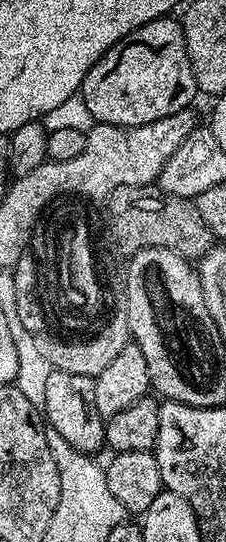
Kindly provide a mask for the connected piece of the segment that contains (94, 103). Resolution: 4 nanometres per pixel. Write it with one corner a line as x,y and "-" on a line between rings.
162,18
139,26
131,34
124,36
118,44
108,48
103,58
99,58
99,62
95,62
95,66
91,66
91,70
85,75
79,94
83,102
87,102
87,110
91,110
96,123
130,128
159,122
159,118
167,118
190,107
192,96
197,90
180,19

